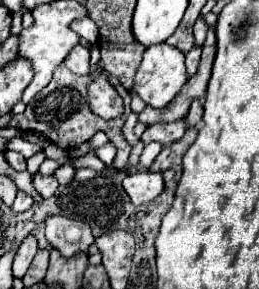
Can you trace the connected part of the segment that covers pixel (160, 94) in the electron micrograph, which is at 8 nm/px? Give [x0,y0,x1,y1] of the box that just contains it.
[131,43,185,109]

